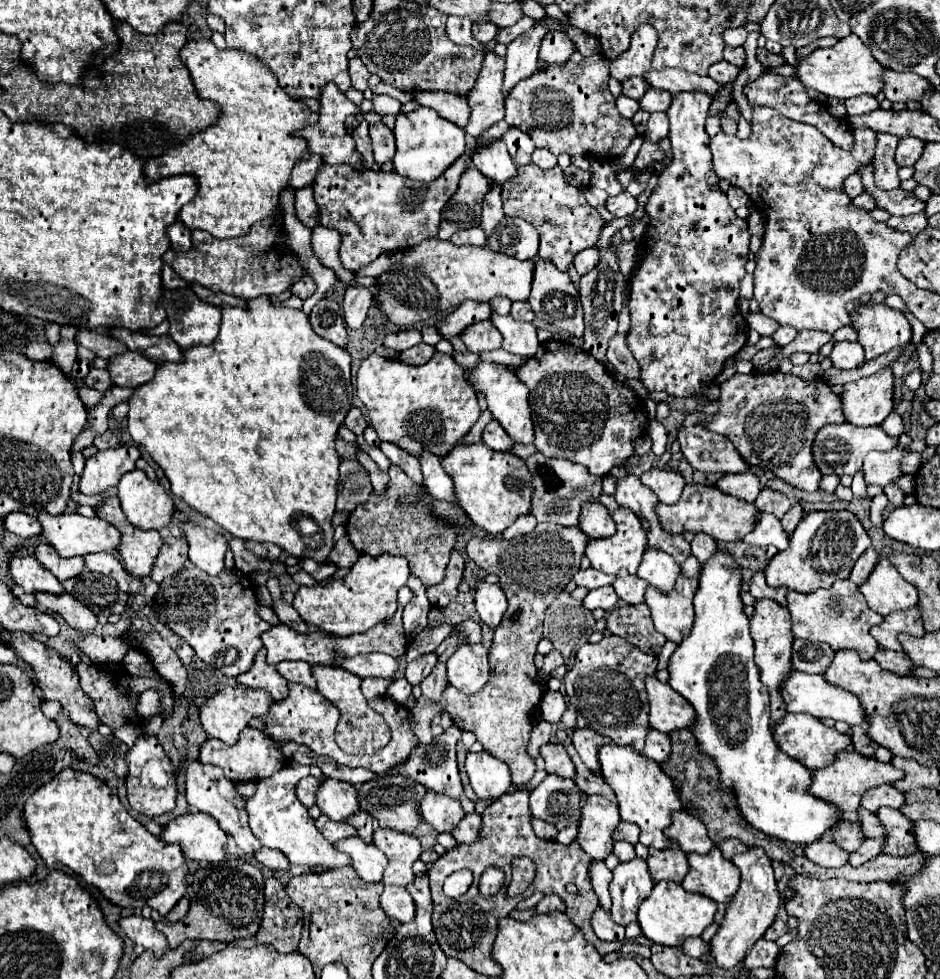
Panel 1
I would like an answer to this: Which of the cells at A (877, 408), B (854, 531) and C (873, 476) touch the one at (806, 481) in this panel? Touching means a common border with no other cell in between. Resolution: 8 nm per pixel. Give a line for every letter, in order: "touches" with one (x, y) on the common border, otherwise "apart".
A: touches (841, 407)
B: apart
C: apart

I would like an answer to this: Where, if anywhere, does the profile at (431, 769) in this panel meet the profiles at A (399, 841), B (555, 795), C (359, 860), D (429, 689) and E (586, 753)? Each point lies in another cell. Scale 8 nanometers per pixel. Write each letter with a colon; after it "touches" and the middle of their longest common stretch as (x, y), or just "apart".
A: apart
B: apart
C: apart
D: apart
E: apart

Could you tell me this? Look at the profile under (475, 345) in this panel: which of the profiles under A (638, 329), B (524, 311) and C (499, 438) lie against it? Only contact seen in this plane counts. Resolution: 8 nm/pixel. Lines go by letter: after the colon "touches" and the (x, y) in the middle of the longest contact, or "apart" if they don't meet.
A: apart
B: apart
C: apart

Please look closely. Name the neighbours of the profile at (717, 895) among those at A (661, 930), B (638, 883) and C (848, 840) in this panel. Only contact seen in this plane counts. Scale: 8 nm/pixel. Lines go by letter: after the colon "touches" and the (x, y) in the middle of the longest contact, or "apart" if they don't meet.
A: touches (698, 893)
B: apart
C: apart

